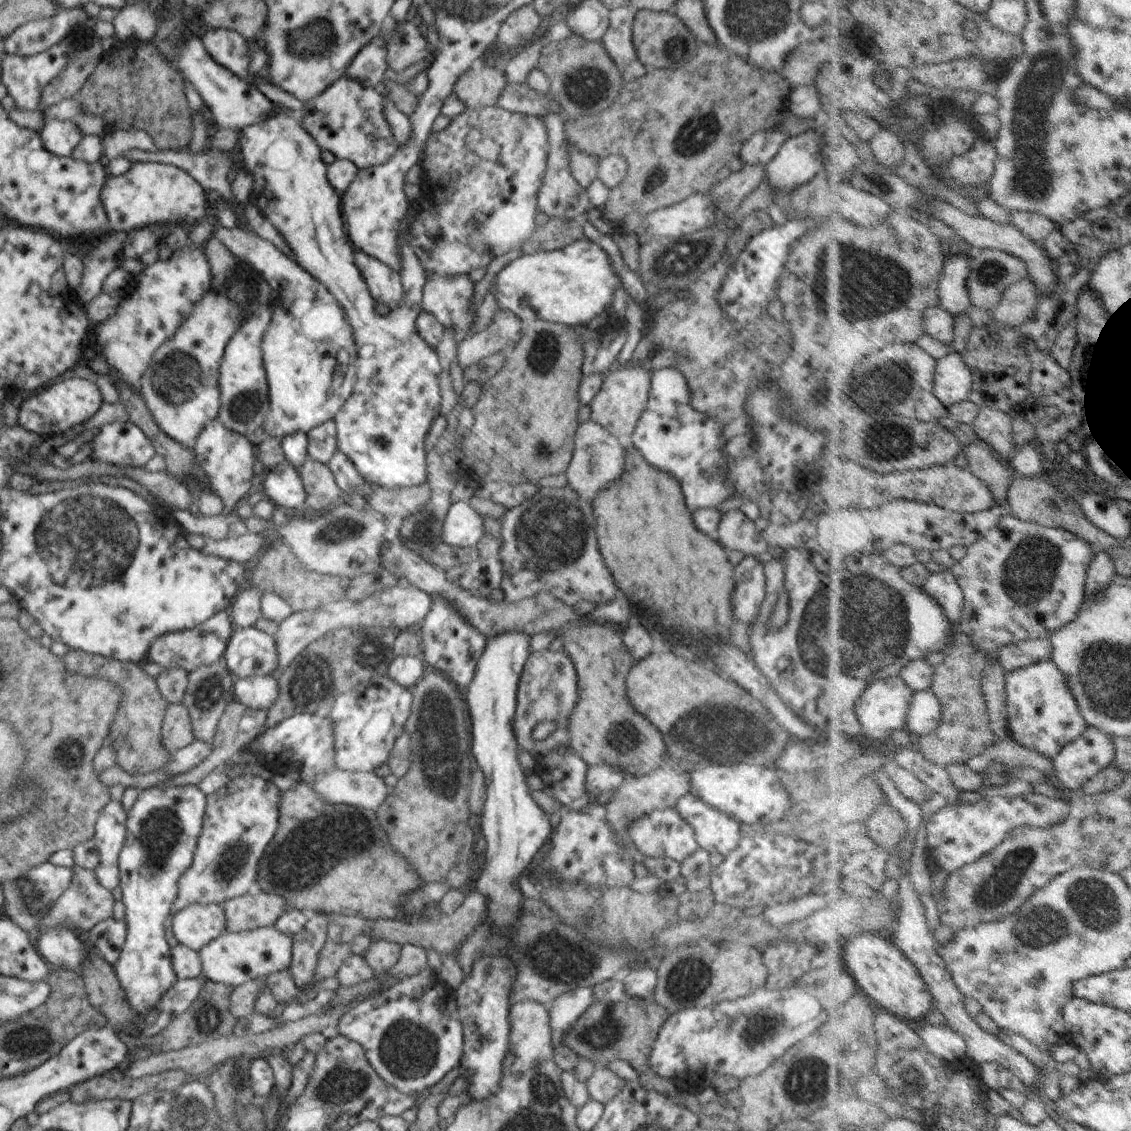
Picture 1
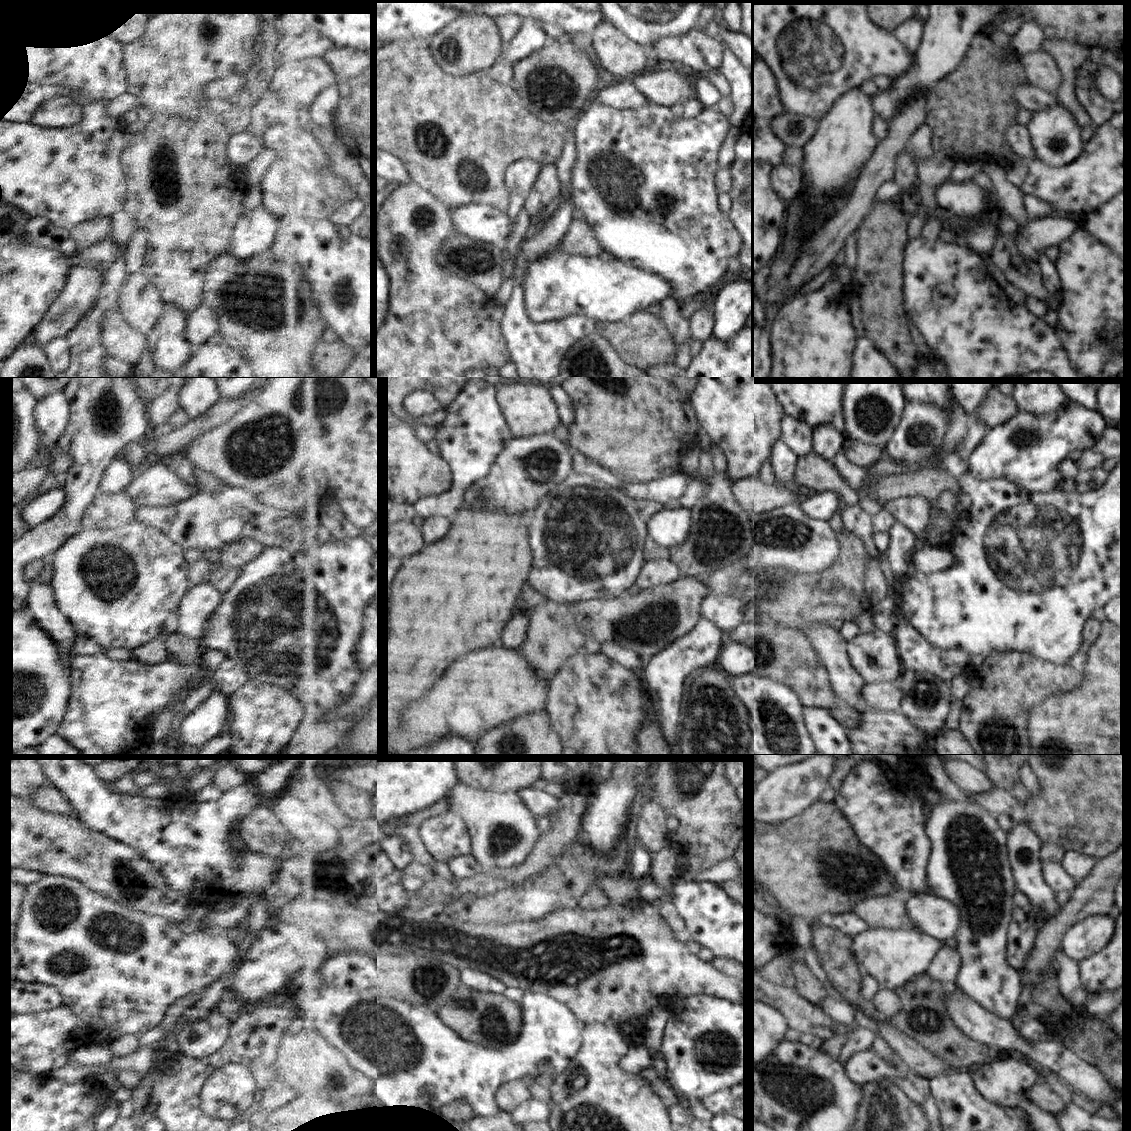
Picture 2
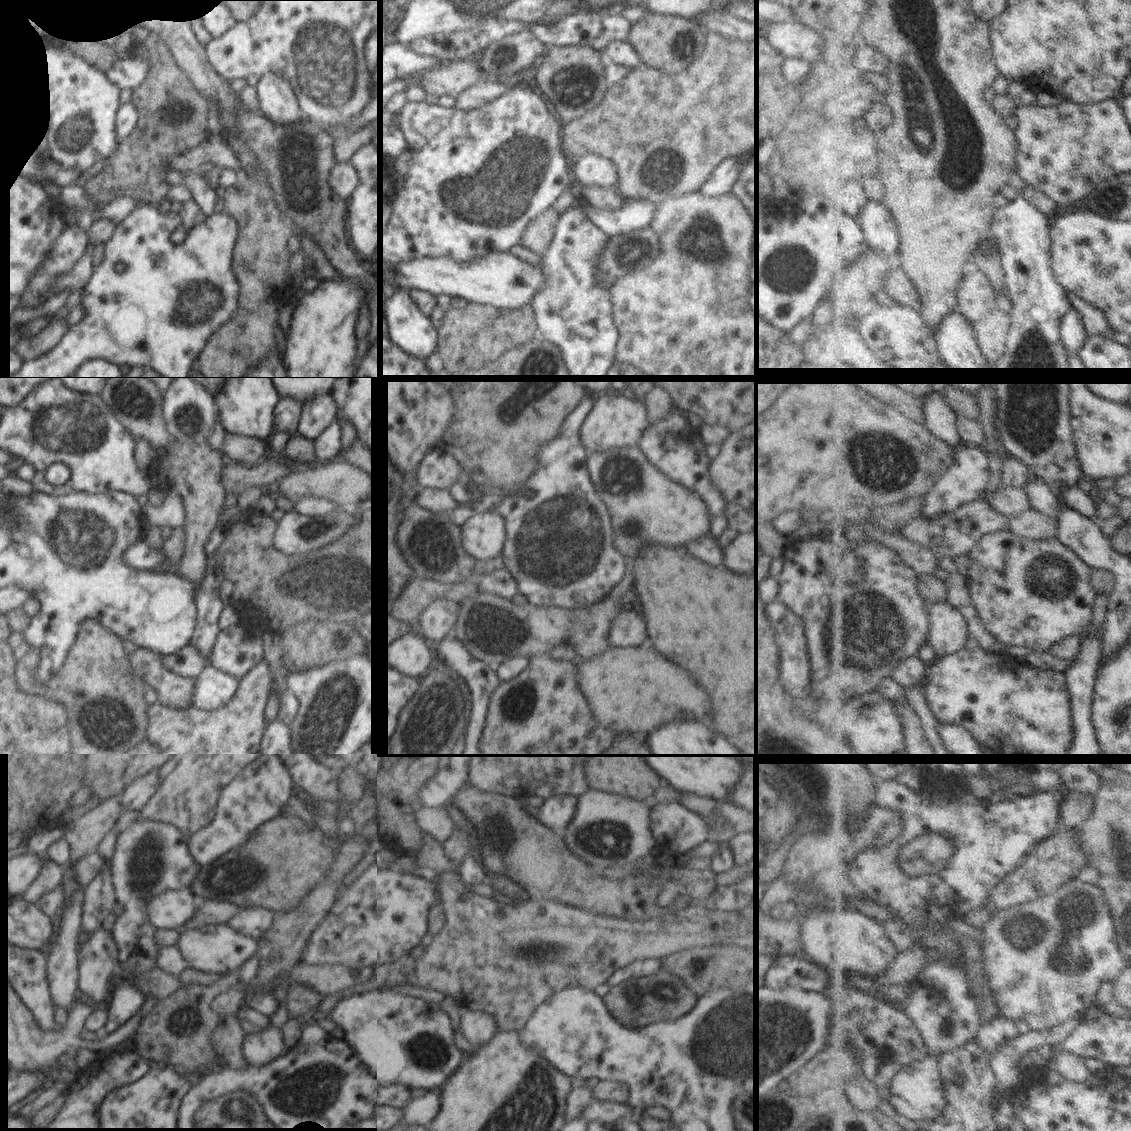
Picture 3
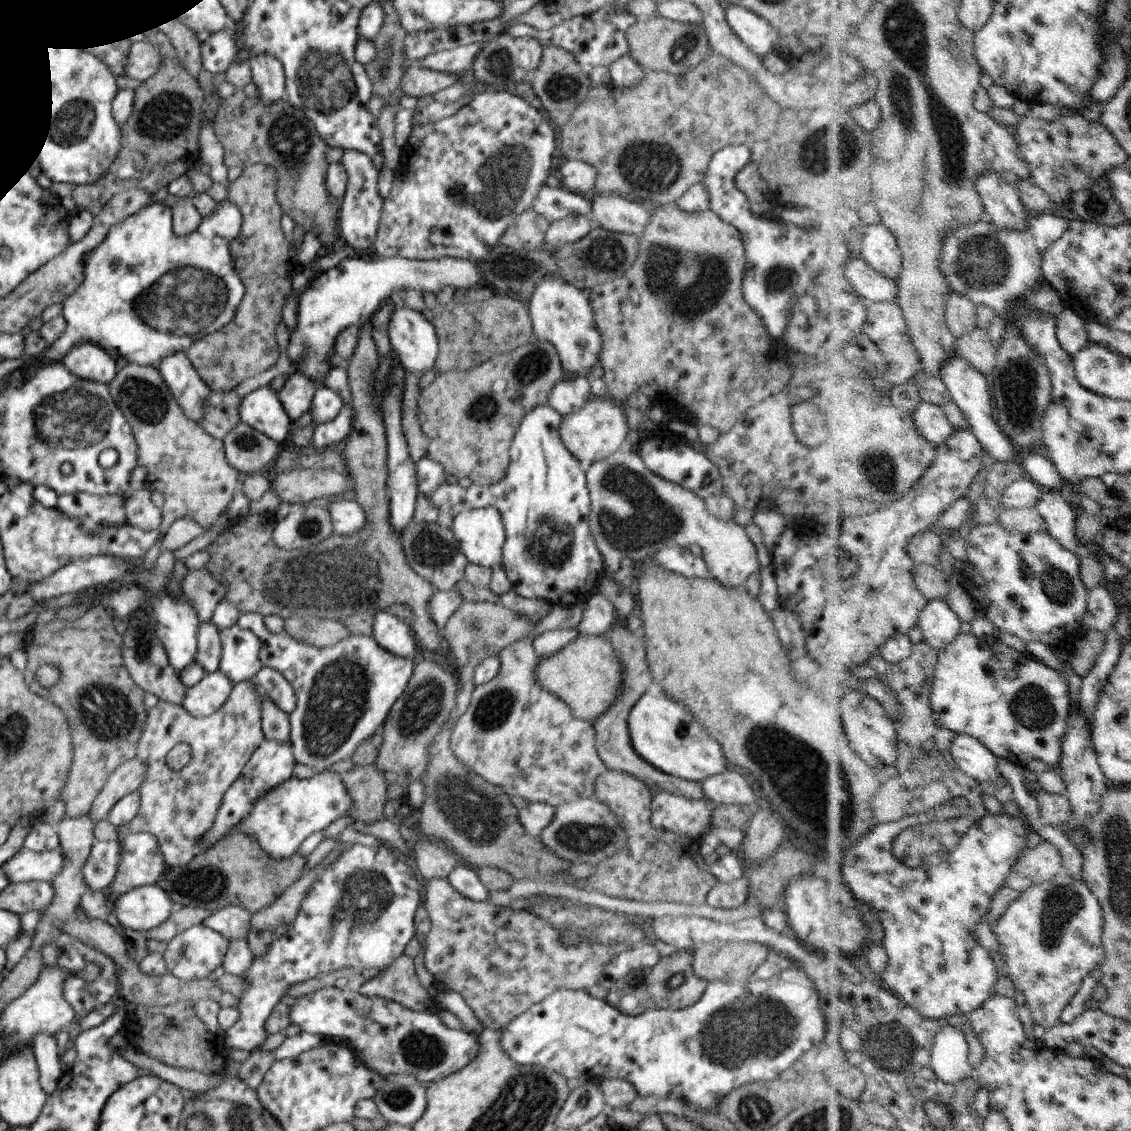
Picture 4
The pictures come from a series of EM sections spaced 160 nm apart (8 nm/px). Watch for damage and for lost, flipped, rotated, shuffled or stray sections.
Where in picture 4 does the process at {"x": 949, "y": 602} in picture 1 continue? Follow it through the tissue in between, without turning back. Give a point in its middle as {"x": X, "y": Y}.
{"x": 942, "y": 627}

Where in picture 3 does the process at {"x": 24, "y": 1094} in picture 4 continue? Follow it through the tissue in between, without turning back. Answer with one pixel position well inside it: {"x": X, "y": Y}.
{"x": 12, "y": 1033}

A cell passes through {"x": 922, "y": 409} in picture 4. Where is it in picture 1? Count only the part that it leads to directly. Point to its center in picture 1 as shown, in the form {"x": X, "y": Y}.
{"x": 955, "y": 381}

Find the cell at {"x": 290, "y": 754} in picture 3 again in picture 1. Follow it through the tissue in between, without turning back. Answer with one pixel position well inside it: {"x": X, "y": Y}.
{"x": 368, "y": 790}

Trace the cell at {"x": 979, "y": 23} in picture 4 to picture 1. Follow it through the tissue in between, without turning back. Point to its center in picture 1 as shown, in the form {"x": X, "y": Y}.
{"x": 1010, "y": 16}

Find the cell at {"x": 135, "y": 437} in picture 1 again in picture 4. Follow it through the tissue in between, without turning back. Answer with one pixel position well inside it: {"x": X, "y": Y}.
{"x": 46, "y": 416}

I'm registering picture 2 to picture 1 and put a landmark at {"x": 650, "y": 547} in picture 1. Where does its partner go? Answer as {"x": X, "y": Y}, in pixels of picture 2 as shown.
{"x": 490, "y": 546}

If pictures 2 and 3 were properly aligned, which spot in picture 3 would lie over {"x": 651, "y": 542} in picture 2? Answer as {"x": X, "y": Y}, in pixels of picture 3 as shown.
{"x": 499, "y": 547}

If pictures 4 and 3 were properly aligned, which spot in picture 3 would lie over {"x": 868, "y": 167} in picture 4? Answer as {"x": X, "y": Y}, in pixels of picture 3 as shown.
{"x": 872, "y": 157}

